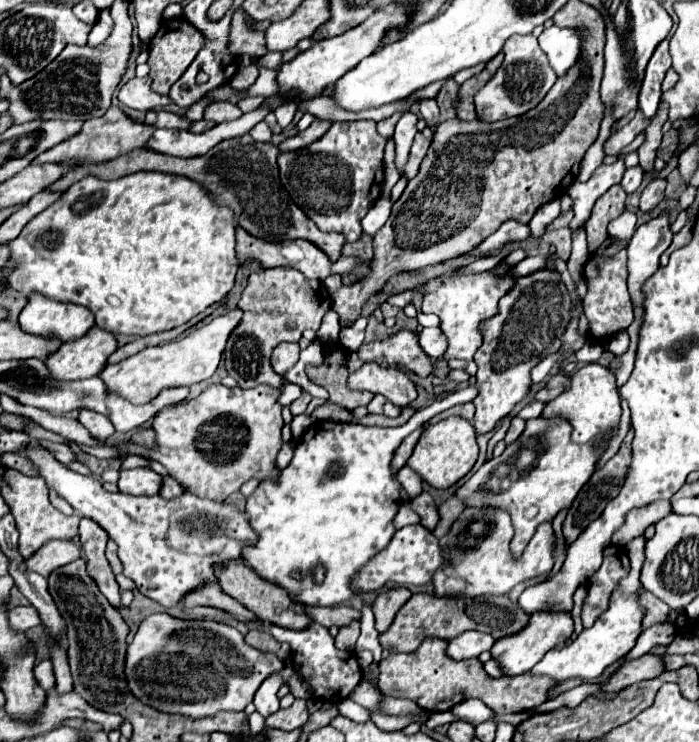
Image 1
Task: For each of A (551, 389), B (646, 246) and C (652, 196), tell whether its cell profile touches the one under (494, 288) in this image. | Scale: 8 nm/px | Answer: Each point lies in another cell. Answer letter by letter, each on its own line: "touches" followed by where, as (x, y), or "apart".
A: apart
B: apart
C: apart

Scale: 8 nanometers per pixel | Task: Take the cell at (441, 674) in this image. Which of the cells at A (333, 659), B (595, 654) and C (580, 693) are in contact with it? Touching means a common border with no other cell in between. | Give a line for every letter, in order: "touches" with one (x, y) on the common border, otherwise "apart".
A: apart
B: touches (544, 676)
C: touches (540, 704)

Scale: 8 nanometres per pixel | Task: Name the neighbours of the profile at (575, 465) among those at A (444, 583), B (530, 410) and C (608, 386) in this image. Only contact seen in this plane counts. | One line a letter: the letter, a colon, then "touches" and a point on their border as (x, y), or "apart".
A: touches (512, 526)
B: touches (533, 418)
C: touches (572, 429)

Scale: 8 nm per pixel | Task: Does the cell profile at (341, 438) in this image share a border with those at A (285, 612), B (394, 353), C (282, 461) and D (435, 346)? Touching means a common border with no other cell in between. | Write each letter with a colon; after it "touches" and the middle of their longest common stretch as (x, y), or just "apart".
A: touches (274, 584)
B: apart
C: touches (291, 458)
D: apart

